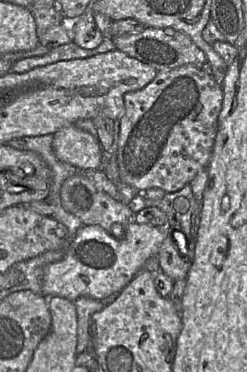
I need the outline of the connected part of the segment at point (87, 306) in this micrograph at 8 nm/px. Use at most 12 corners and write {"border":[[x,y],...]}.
{"border":[[122,291],[100,301],[80,297],[74,301],[78,318],[77,354],[89,343],[93,314],[113,303]]}

